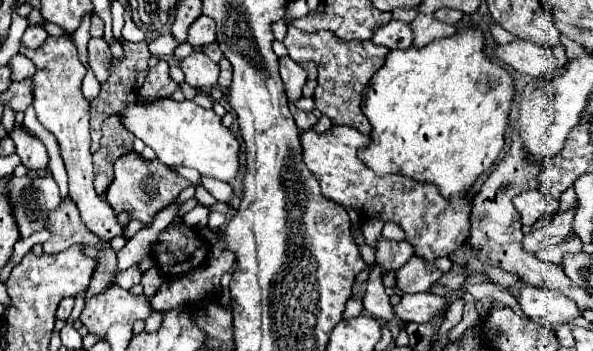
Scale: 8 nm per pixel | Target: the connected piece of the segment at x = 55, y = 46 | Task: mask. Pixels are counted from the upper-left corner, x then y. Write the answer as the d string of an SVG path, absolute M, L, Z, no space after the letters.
M69 34L61 38L49 36L39 50L27 50L27 46L19 46L19 54L27 56L35 66L37 72L33 74L33 106L37 112L37 120L55 134L61 156L69 174L69 196L77 204L81 212L81 220L99 240L111 242L115 236L123 234L123 226L117 222L117 214L107 206L105 198L99 196L93 188L93 162L91 162L91 136L89 136L89 102L81 92L81 80L87 68L77 60L77 48L73 46L73 38Z

